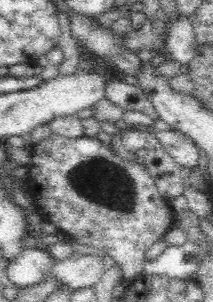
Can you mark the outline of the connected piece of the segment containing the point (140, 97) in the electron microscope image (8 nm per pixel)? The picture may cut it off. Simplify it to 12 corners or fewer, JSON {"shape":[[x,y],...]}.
{"shape":[[111,78],[104,97],[124,111],[159,119],[147,94]]}

